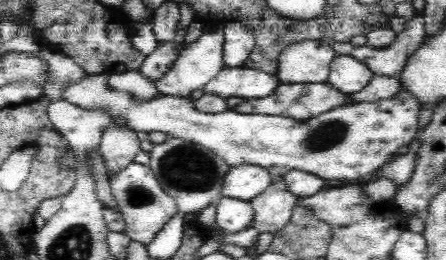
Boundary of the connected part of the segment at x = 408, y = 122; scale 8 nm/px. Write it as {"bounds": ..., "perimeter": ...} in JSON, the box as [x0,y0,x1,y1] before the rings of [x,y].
{"bounds":[64,73,421,182],"perimeter":[[[105,73],[82,79],[79,83],[75,83],[73,87],[65,90],[64,98],[83,107],[108,107],[113,118],[116,116],[125,117],[127,127],[136,132],[163,131],[170,137],[179,137],[197,142],[214,151],[229,165],[237,165],[237,163],[243,163],[243,161],[261,165],[272,173],[273,179],[279,179],[289,169],[304,169],[325,180],[336,179],[344,182],[367,177],[392,161],[391,155],[395,155],[399,147],[406,145],[413,139],[413,135],[417,133],[421,112],[421,106],[417,105],[417,100],[411,94],[402,90],[399,95],[389,99],[345,104],[306,120],[241,113],[234,109],[227,109],[219,113],[201,113],[193,108],[192,100],[173,96],[159,96],[135,104],[135,102],[131,102],[129,94],[107,90],[105,79],[107,79]]]}

